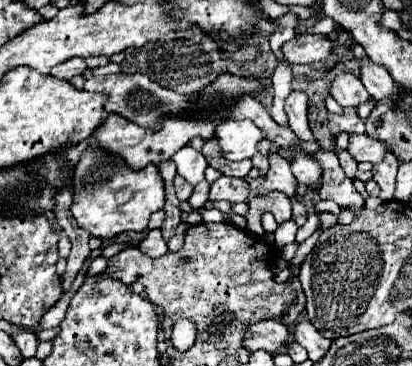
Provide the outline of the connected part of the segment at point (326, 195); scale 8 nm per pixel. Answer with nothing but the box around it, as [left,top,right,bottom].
[311,149,365,211]

